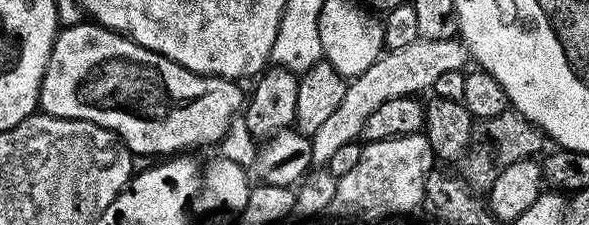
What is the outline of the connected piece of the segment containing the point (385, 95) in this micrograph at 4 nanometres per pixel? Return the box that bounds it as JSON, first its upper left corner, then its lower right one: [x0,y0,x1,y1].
[311,38,469,166]

